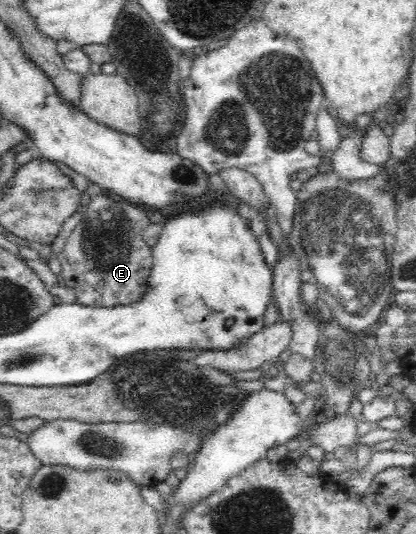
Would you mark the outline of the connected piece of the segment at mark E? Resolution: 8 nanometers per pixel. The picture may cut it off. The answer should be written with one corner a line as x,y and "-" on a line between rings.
112,194
91,197
89,204
81,213
79,224
73,231
60,252
55,257
61,263
63,272
60,281
63,286
72,288
79,303
90,307
116,307
135,304
149,291
149,278
152,272
152,248
143,240
142,233
150,224
144,207
132,204
125,199
116,198

